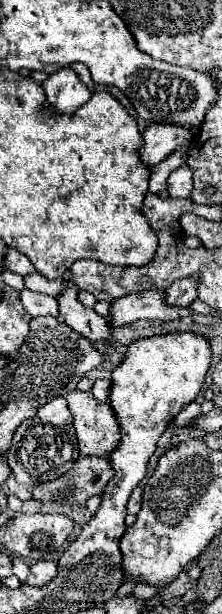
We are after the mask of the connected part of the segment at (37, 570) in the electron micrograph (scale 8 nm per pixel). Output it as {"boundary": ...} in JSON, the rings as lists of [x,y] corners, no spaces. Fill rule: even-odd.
{"boundary":[[[36,562],[30,566],[30,574],[26,578],[26,584],[44,586],[54,578],[54,574],[56,574],[56,562]]]}

